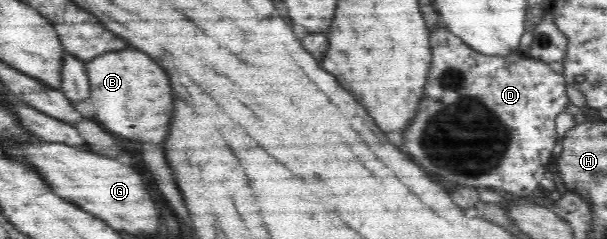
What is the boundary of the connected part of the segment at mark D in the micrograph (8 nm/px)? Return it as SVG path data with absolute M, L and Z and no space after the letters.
M441 25L435 32L429 33L430 47L430 71L426 74L425 86L422 87L423 101L419 105L419 113L415 117L415 121L411 123L411 127L405 131L405 147L407 151L415 157L413 161L417 161L423 169L429 169L431 175L437 175L445 181L451 181L461 188L472 187L478 190L484 188L501 189L507 193L513 193L517 197L532 197L537 193L544 191L546 187L545 172L550 170L553 163L551 159L551 151L557 145L557 131L555 130L555 117L561 112L565 112L569 105L569 97L567 96L567 83L562 74L556 73L543 61L539 61L533 57L525 56L521 51L516 50L509 53L507 57L501 57L495 54L483 54L479 50L475 50L472 46L467 45L460 37Z

